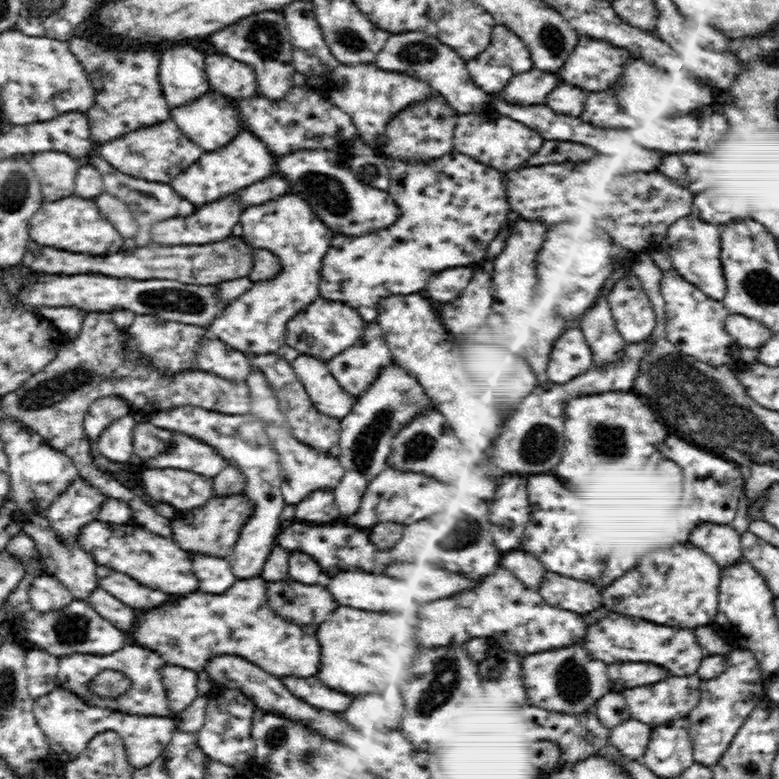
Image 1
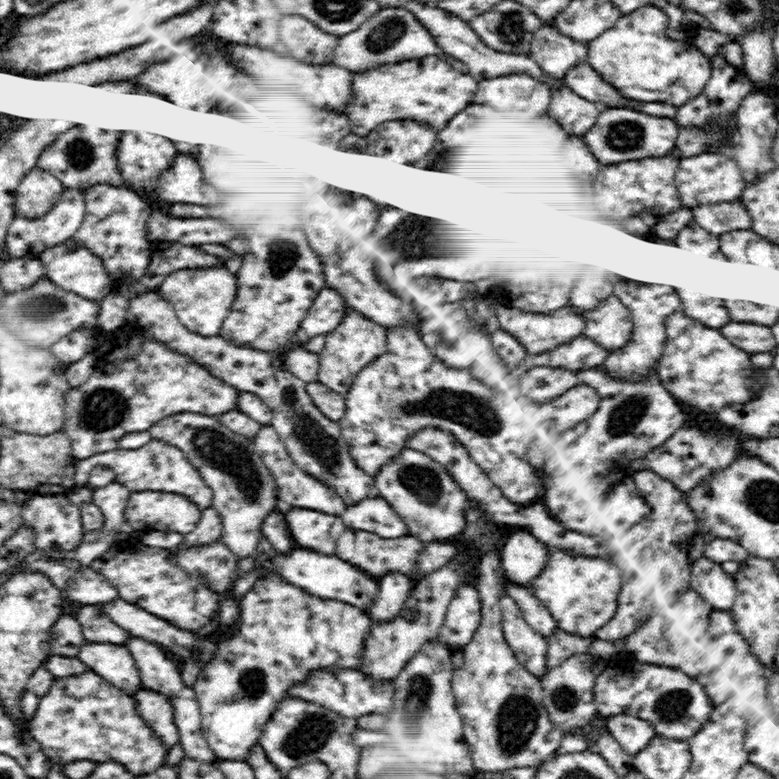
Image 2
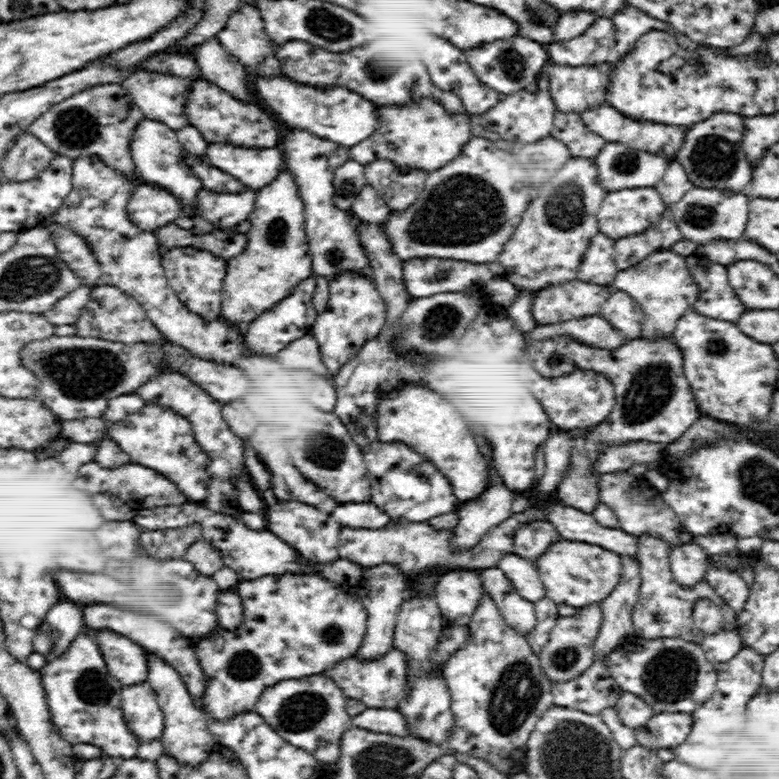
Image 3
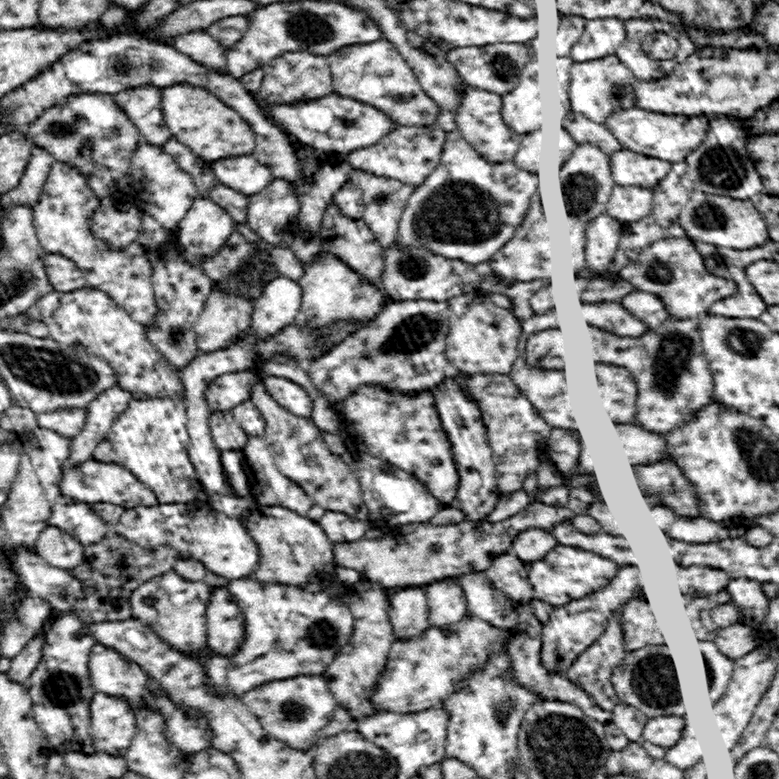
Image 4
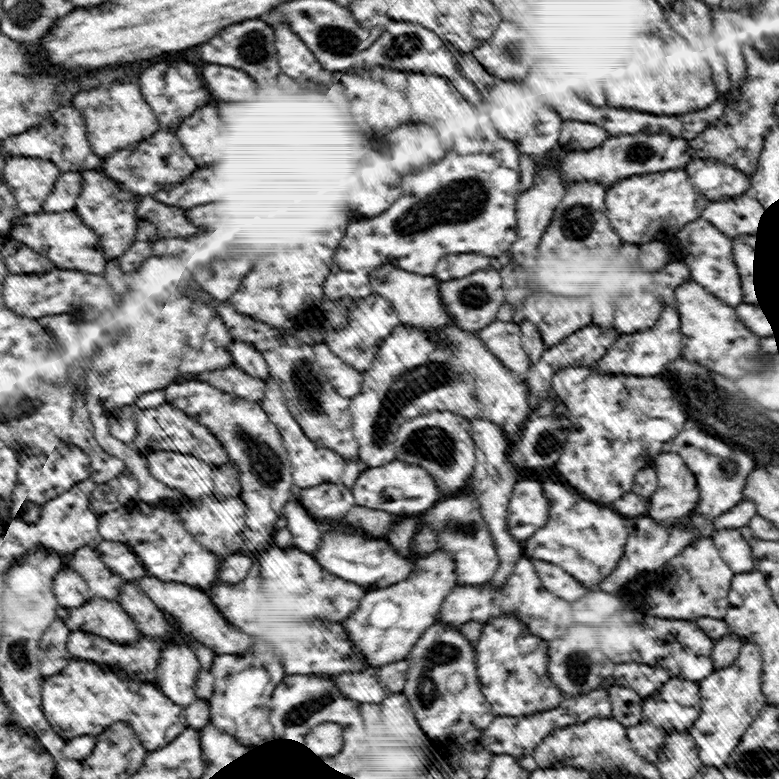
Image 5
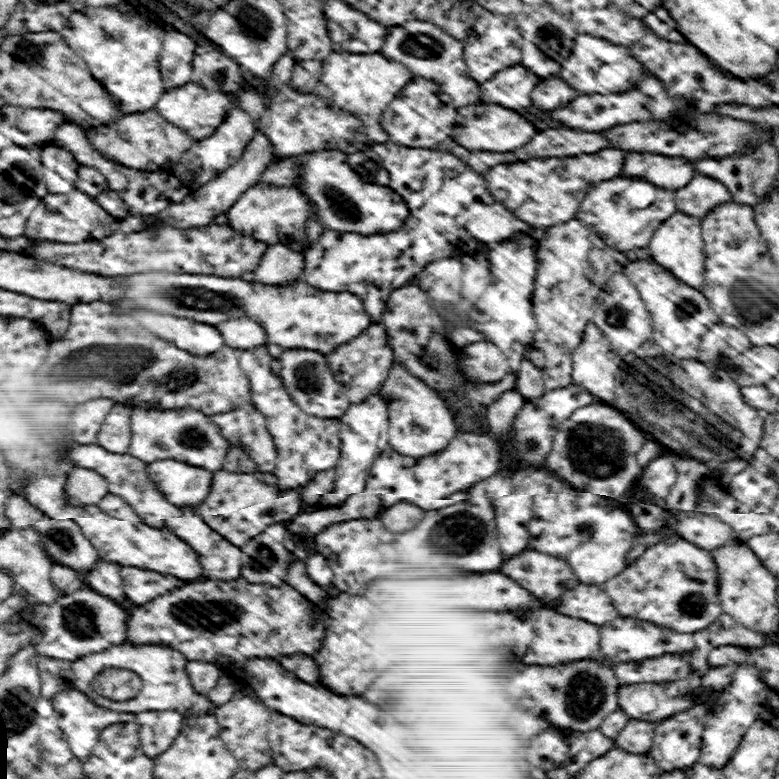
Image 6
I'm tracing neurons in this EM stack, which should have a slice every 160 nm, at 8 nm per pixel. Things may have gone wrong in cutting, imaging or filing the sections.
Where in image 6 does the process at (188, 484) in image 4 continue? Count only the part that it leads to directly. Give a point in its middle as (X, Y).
(185, 435)

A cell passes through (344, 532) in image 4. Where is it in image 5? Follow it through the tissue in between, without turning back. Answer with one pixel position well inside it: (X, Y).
(375, 489)

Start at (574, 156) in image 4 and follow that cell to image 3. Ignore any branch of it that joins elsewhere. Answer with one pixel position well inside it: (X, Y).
(558, 227)

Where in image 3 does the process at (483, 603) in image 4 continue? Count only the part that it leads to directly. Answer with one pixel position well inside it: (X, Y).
(520, 614)

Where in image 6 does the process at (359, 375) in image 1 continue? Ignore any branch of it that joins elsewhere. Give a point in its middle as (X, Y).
(361, 367)

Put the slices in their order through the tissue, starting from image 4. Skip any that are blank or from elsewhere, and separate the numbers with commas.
4, 3, 2, 5, 1, 6

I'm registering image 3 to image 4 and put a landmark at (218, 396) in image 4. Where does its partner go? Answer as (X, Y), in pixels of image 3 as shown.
(233, 393)

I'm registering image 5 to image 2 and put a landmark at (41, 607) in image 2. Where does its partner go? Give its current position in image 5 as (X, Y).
(51, 570)

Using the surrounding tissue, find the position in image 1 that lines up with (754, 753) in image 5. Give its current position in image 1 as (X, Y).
(745, 758)

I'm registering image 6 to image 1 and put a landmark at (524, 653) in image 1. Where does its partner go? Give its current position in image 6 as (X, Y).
(531, 659)

